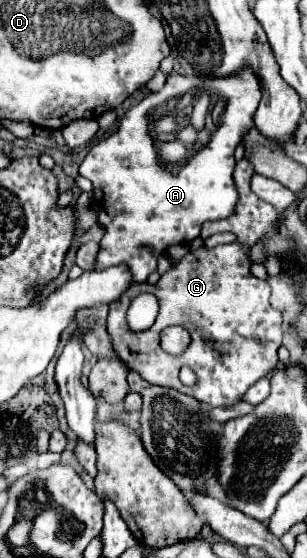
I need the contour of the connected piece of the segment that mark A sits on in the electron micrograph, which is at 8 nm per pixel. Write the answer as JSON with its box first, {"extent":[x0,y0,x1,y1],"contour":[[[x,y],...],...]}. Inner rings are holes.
{"extent":[80,68,260,282],"contour":[[[244,68],[242,72],[228,76],[224,80],[206,80],[206,78],[196,78],[196,76],[178,76],[170,74],[166,80],[166,86],[156,92],[149,94],[136,106],[132,106],[124,118],[120,120],[118,132],[108,136],[106,140],[94,144],[86,158],[80,164],[80,176],[88,178],[94,186],[94,208],[98,212],[98,222],[104,226],[106,234],[100,242],[100,254],[96,260],[96,270],[116,266],[116,264],[128,264],[132,270],[134,282],[146,282],[148,274],[156,272],[156,254],[164,252],[170,244],[190,244],[194,238],[200,236],[200,226],[208,220],[220,220],[228,218],[234,212],[234,206],[238,202],[238,192],[234,186],[234,150],[242,136],[248,132],[248,128],[254,126],[252,116],[258,108],[260,102],[260,84],[258,78],[252,74],[250,68]],[[194,88],[204,88],[214,94],[222,94],[226,100],[224,112],[222,112],[222,124],[218,130],[210,136],[210,142],[200,148],[190,160],[182,164],[168,164],[160,158],[150,128],[148,128],[148,116],[152,110],[156,110],[160,104],[166,104],[168,100],[182,98],[186,92]]]}

